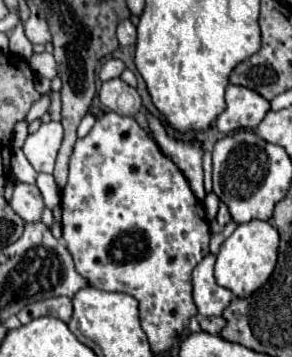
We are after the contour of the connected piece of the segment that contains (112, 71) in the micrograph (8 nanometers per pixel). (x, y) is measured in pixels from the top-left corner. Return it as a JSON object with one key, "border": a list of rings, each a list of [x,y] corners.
{"border":[[[110,58],[110,60],[106,60],[104,64],[102,64],[102,68],[100,68],[100,80],[104,82],[104,80],[112,80],[112,78],[118,78],[122,72],[124,72],[124,62],[122,60],[116,60],[116,58]]]}

